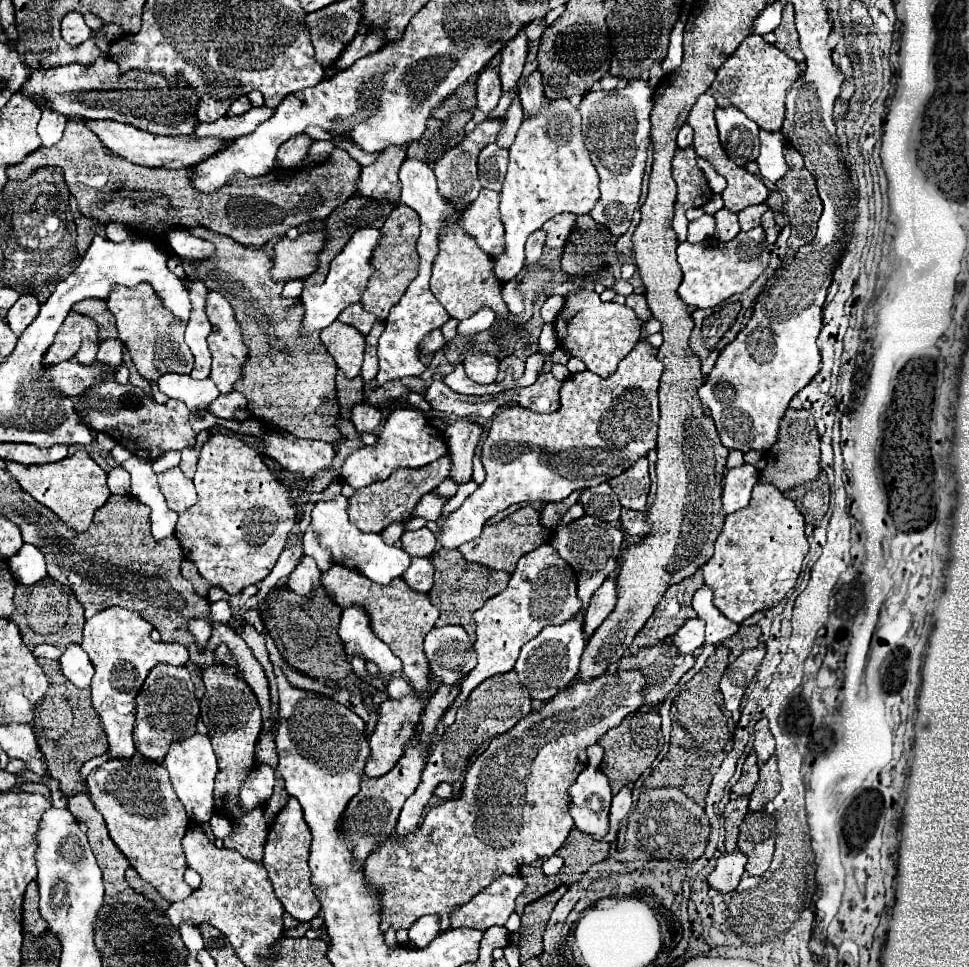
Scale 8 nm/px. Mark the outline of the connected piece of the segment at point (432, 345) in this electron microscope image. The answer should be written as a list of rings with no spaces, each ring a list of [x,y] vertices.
[[[434,329],[432,333],[430,333],[430,337],[426,337],[424,341],[422,341],[422,353],[436,353],[436,351],[440,351],[444,347],[444,337],[442,337],[442,331],[440,329]]]

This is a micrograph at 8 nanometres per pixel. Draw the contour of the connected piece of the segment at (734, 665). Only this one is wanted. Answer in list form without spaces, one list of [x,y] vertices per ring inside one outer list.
[[[758,645],[754,649],[744,651],[740,657],[736,657],[724,671],[720,681],[720,691],[724,693],[724,707],[734,713],[740,707],[740,699],[748,687],[748,683],[754,679],[754,673],[758,665],[762,663],[766,655],[764,645]]]

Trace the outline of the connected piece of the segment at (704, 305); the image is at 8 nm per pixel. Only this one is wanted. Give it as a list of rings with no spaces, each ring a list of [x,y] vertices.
[[[756,227],[748,233],[738,233],[736,239],[728,243],[716,241],[714,237],[696,245],[682,242],[678,244],[676,253],[683,272],[678,295],[692,309],[712,309],[724,303],[728,297],[744,293],[770,265],[770,251],[762,227]]]

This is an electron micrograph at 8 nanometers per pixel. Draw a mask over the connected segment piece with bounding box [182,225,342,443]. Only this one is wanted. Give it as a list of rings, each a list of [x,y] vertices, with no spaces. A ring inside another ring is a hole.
[[[200,225],[188,231],[216,247],[212,257],[204,261],[192,263],[182,259],[182,267],[186,279],[200,279],[210,291],[224,295],[234,309],[234,317],[242,329],[242,341],[248,347],[248,361],[234,389],[246,395],[252,415],[266,425],[274,425],[302,439],[340,441],[342,433],[336,429],[338,401],[334,397],[336,365],[324,345],[320,345],[318,333],[300,337],[300,301],[280,295],[284,283],[272,281],[270,257],[260,249],[240,245]]]

